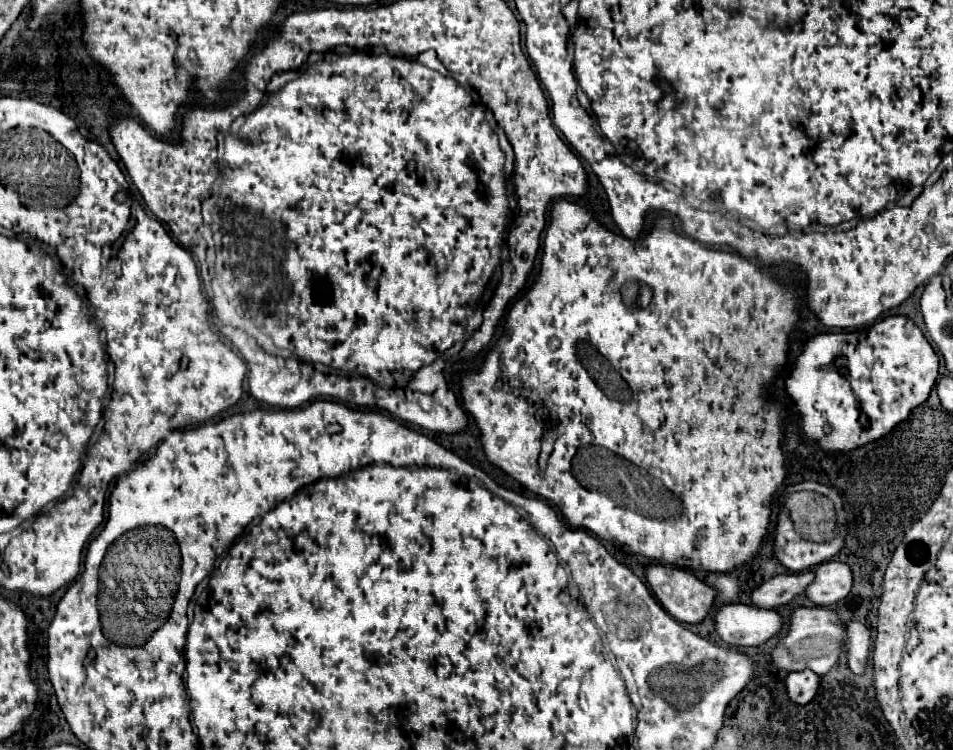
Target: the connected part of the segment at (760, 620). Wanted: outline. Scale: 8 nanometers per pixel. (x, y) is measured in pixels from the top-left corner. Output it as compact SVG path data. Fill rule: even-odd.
M727 604L715 614L715 628L723 642L737 648L761 646L781 634L785 620L777 610L747 604Z

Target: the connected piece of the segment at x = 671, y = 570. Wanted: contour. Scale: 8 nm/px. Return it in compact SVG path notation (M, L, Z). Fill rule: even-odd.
M669 564L647 566L647 580L649 580L655 596L659 598L661 606L679 622L687 622L687 624L703 622L709 616L711 606L715 604L715 598L717 598L717 590L713 586L701 582L691 572L679 570L679 568L669 566Z

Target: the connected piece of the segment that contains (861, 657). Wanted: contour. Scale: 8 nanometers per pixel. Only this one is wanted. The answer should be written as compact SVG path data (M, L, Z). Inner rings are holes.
M849 622L847 624L847 664L853 670L853 674L863 674L867 660L871 656L871 630L861 622Z

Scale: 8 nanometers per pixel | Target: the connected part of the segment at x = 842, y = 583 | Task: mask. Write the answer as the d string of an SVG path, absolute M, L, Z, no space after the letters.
M823 562L815 568L815 582L807 586L805 596L817 606L829 606L843 600L853 586L853 572L843 562Z

